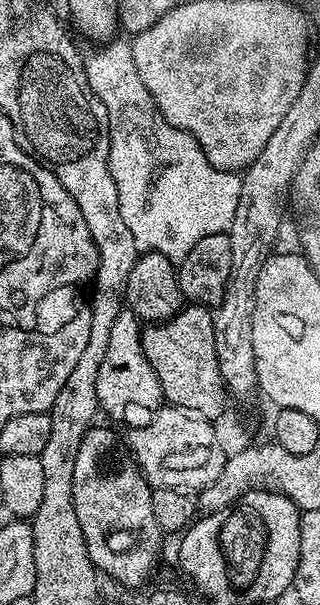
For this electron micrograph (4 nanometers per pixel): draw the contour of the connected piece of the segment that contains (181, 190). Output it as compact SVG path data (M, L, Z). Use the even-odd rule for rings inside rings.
M114 39L94 49L97 50L85 57L85 70L91 91L107 107L109 170L111 179L115 179L115 191L119 191L119 215L123 215L123 223L135 235L138 250L162 253L170 261L180 262L199 239L228 230L231 219L235 219L235 207L239 205L237 181L226 176L229 170L209 162L190 133L163 119L155 99L151 99L147 87L143 87L143 79L139 79L133 46L128 40Z

